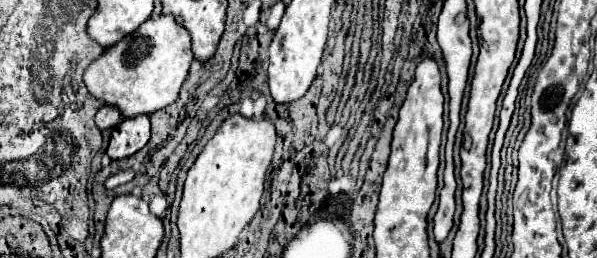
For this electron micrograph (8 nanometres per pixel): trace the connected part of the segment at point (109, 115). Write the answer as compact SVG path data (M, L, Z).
M102 106L98 112L96 112L96 126L100 130L110 130L114 128L116 124L120 122L120 112L112 106Z

